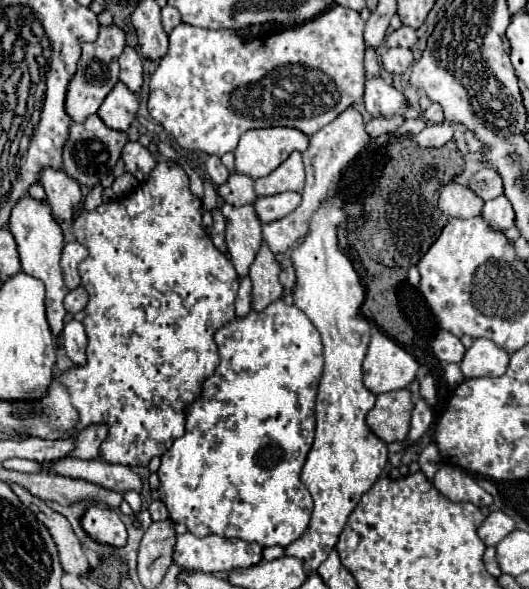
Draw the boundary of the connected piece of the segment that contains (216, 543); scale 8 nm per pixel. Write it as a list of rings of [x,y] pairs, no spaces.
[[[185,533],[177,537],[175,551],[173,551],[173,561],[181,569],[187,571],[207,571],[207,573],[217,573],[217,571],[233,571],[233,569],[247,569],[251,565],[261,563],[263,559],[263,547],[255,543],[247,543],[241,539],[227,539],[219,535],[207,535],[207,537],[195,537],[193,533]]]

